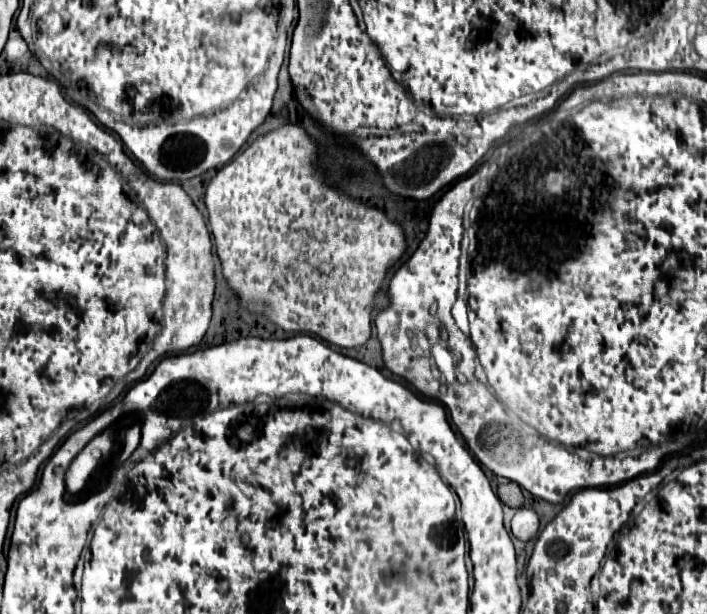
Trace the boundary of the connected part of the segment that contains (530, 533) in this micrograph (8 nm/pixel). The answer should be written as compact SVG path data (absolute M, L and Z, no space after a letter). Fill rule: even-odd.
M519 508L511 520L511 532L517 540L529 542L539 530L539 518L531 508Z

